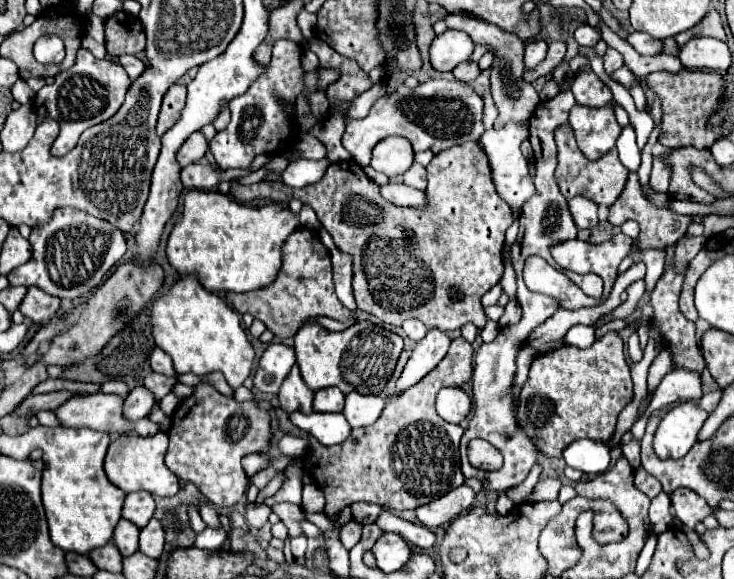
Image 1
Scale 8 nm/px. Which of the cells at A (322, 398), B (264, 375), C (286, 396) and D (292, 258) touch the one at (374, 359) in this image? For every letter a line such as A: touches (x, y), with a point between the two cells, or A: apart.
A: touches (330, 386)
B: touches (295, 355)
C: touches (302, 378)
D: touches (298, 328)

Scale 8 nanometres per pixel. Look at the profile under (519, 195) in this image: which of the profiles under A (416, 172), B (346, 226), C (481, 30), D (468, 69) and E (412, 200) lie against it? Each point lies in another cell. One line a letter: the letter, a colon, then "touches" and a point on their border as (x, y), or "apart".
A: apart
B: touches (492, 180)
C: touches (508, 122)
D: apart
E: apart

